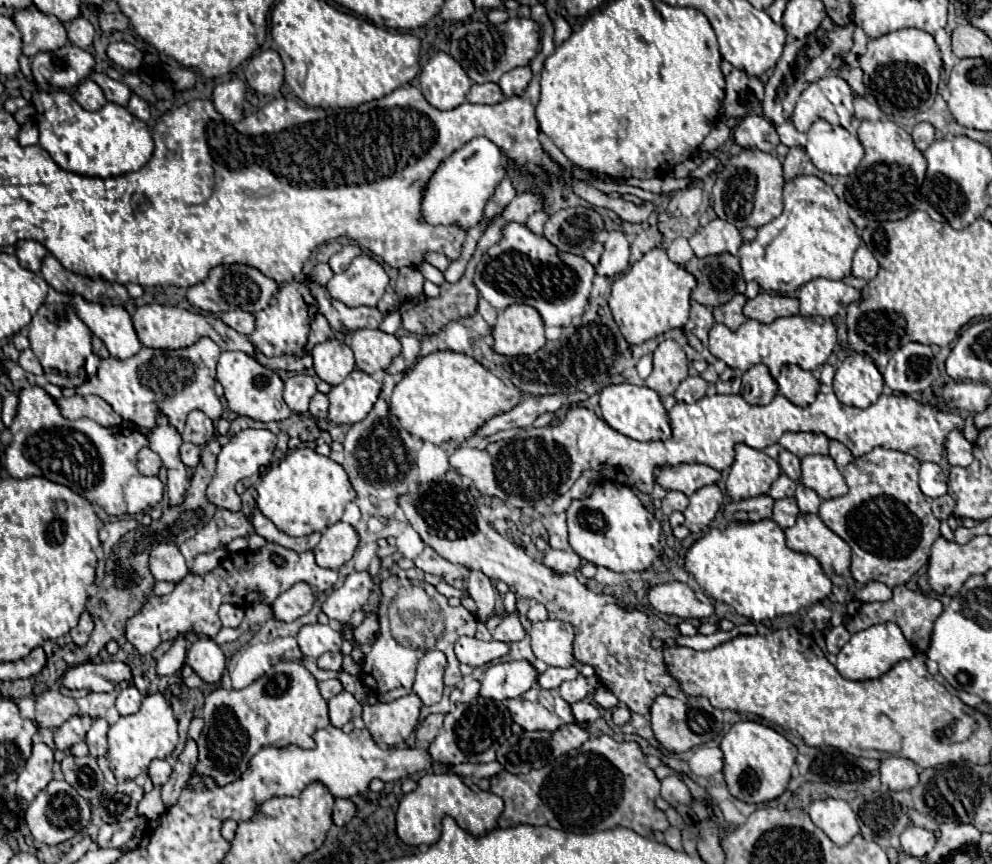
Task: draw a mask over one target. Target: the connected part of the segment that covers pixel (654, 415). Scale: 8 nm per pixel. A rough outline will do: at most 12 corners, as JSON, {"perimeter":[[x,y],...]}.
{"perimeter":[[606,385],[600,415],[636,441],[670,437],[656,391]]}

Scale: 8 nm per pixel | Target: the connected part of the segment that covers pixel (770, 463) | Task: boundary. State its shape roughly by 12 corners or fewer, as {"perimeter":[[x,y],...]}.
{"perimeter":[[738,443],[726,479],[740,501],[768,493],[780,465]]}

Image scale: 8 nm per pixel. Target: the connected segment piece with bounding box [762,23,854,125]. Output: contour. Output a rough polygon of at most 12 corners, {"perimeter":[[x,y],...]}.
{"perimeter":[[854,23],[790,39],[764,85],[764,117],[788,121],[796,97],[852,49]]}

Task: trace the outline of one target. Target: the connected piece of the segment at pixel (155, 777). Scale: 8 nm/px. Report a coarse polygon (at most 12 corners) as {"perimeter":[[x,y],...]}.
{"perimeter":[[164,759],[150,763],[148,775],[154,787],[168,781],[172,767]]}

